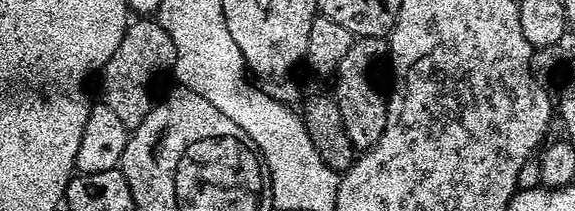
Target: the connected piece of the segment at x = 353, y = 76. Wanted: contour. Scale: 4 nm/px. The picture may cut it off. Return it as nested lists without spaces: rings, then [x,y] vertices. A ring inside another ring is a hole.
[[[362,35],[354,38],[351,49],[347,49],[347,57],[339,61],[335,72],[337,91],[335,98],[339,105],[339,113],[343,113],[343,125],[347,125],[347,137],[351,137],[354,148],[368,149],[375,141],[379,141],[381,130],[385,127],[387,117],[387,95],[377,88],[377,59],[389,58],[388,38],[380,35]]]

